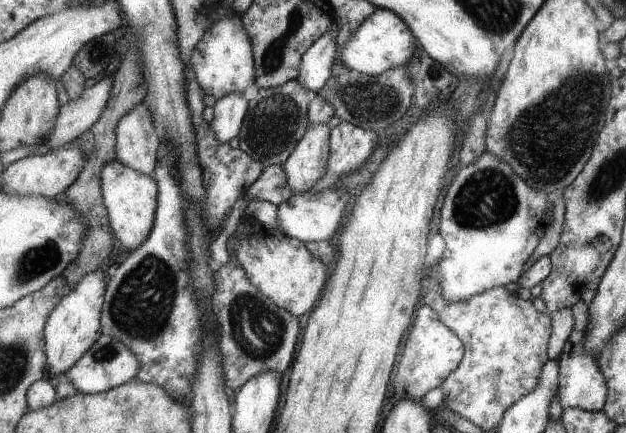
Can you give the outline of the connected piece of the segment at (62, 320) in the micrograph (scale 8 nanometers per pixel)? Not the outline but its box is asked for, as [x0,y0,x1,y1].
[45,272,105,382]

